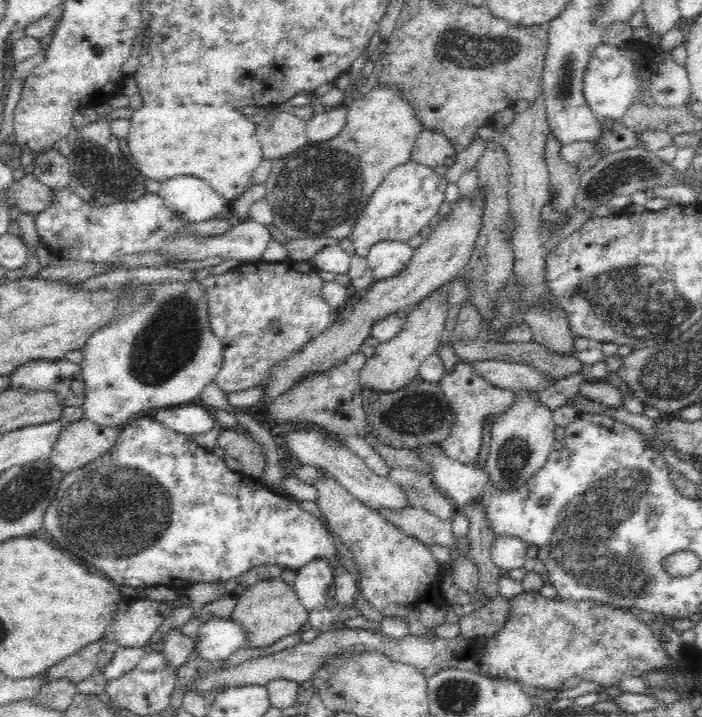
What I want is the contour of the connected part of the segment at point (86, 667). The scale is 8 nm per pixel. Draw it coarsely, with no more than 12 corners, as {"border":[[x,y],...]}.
{"border":[[100,637],[48,668],[48,680],[77,684],[96,674]]}

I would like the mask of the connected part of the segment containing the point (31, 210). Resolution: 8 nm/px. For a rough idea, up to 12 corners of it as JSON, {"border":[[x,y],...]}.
{"border":[[29,170],[13,181],[3,202],[38,215],[53,204],[53,189]]}

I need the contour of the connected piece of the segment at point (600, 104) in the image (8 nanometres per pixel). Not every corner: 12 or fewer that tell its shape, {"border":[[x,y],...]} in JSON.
{"border":[[598,44],[582,90],[599,120],[642,99],[636,48]]}

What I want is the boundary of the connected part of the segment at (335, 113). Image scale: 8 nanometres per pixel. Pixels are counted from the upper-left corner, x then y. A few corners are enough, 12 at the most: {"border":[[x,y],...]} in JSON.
{"border":[[345,103],[306,121],[307,140],[336,136],[347,120]]}

